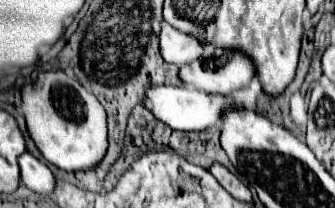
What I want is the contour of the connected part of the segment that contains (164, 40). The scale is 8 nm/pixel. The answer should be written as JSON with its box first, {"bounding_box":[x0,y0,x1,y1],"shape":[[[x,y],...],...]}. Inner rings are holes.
{"bounding_box":[160,21,206,65],"shape":[[[166,21],[162,23],[160,53],[164,61],[170,61],[174,65],[188,65],[204,53],[206,45],[206,41],[198,41],[198,37],[190,37],[180,29],[172,29],[172,25],[166,25]]]}

